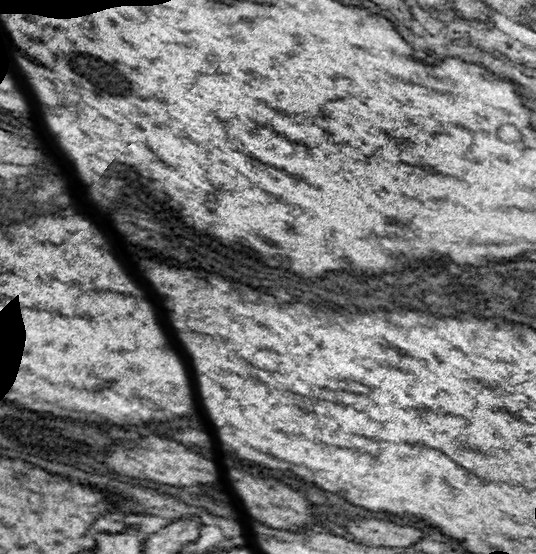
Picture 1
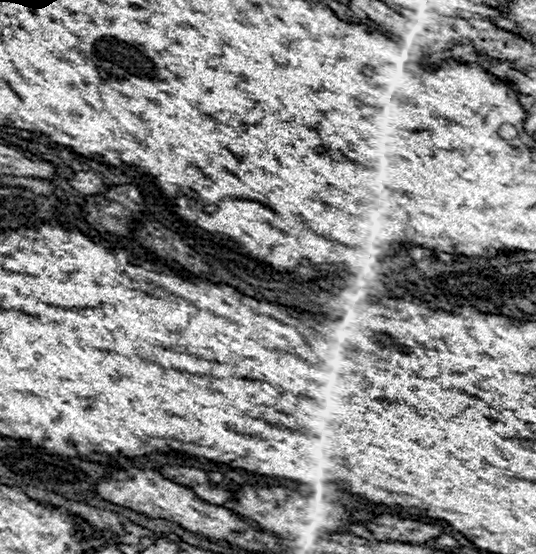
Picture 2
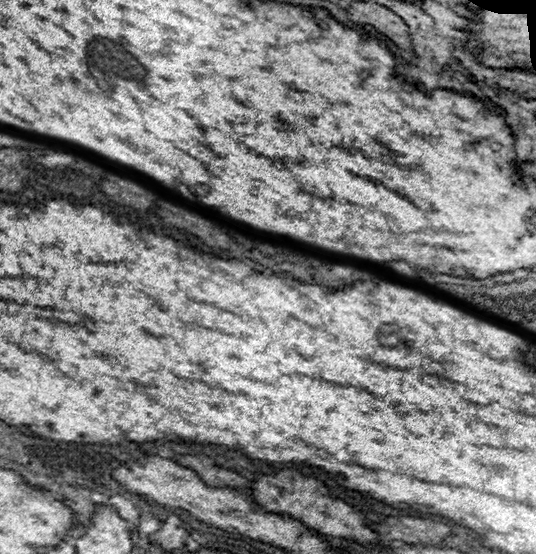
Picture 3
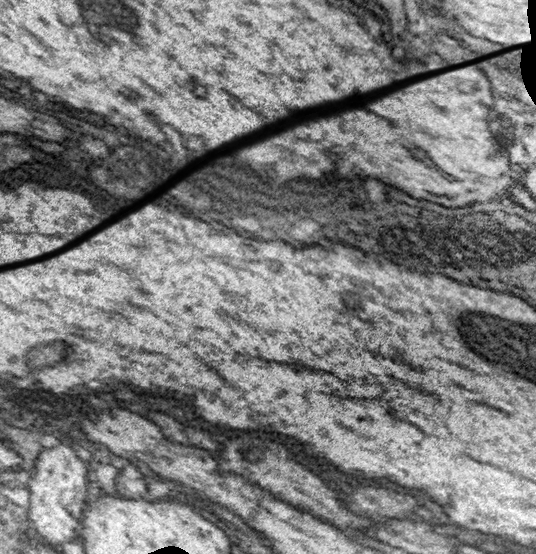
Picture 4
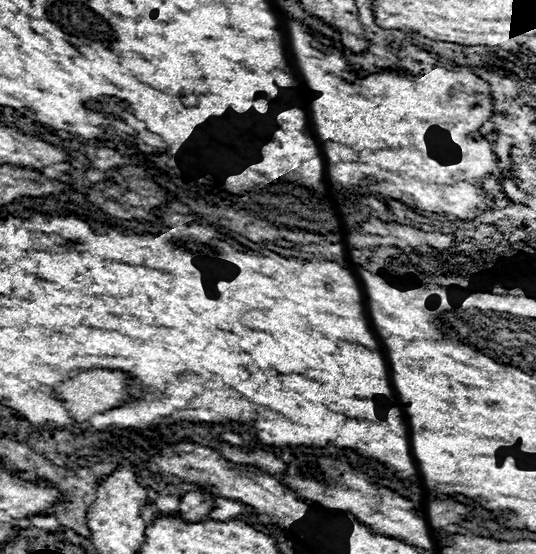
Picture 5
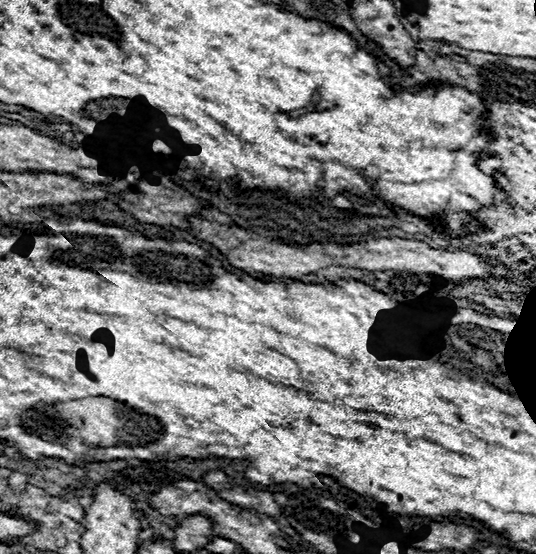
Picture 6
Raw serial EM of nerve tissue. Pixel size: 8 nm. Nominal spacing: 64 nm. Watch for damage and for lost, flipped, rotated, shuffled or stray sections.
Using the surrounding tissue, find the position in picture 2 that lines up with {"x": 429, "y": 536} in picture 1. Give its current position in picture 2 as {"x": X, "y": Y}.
{"x": 435, "y": 532}

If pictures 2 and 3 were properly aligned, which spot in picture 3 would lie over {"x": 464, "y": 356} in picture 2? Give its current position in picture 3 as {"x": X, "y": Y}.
{"x": 468, "y": 347}

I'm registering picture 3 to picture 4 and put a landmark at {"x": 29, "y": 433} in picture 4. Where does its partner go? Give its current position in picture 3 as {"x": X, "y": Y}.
{"x": 72, "y": 490}

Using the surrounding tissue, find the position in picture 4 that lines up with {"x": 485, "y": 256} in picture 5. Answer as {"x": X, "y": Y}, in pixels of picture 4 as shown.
{"x": 471, "y": 242}

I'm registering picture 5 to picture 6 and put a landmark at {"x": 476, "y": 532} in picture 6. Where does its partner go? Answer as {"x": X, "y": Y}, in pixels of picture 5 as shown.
{"x": 478, "y": 508}

